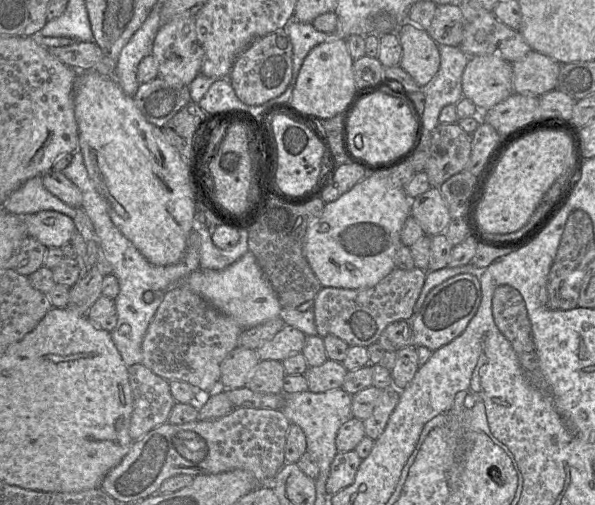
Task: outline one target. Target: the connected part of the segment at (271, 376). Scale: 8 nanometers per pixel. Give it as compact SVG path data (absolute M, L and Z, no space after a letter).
M277 360L260 361L246 387L257 393L278 394L283 391L285 375L282 362Z

